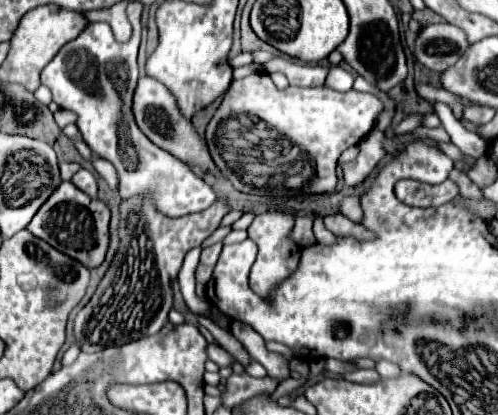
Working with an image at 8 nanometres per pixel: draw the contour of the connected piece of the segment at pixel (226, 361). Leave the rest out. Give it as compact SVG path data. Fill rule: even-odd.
M209 344L209 346L207 346L207 356L209 356L209 360L213 360L217 366L231 366L231 356L229 356L229 352L223 350L221 346Z

